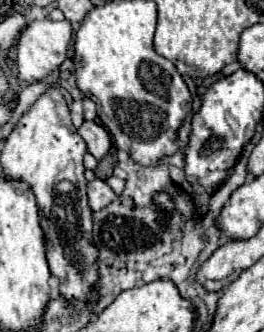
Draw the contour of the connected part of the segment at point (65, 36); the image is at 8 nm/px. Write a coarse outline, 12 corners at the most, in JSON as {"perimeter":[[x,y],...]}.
{"perimeter":[[34,19],[16,37],[22,81],[52,73],[68,57],[68,21]]}

